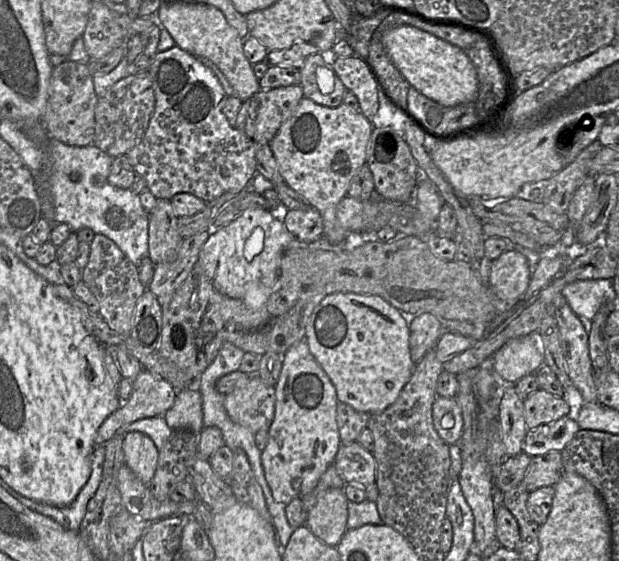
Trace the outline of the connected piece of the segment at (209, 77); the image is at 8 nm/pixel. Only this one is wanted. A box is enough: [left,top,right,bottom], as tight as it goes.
[125,46,257,202]

